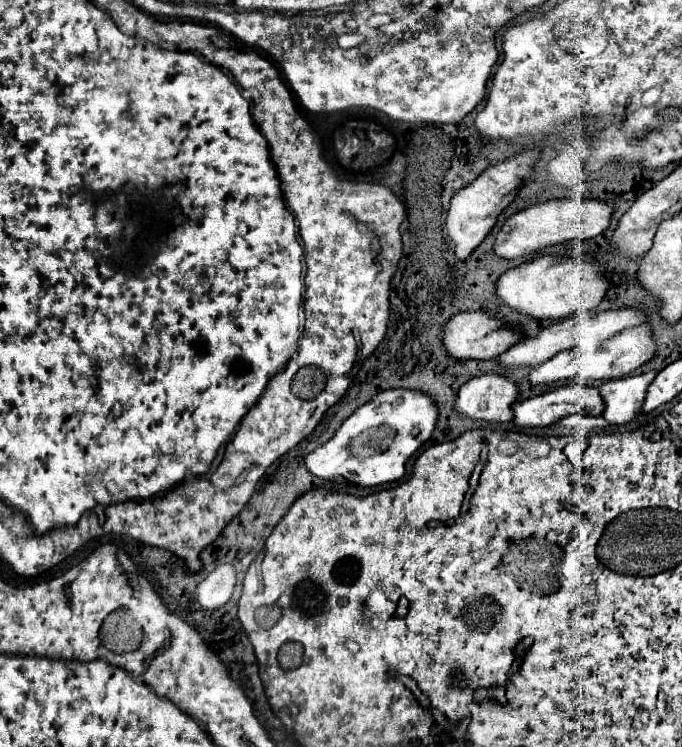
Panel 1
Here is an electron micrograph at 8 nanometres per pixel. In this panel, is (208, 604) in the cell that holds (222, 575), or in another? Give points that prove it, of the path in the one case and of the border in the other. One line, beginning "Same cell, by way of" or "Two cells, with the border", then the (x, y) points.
Same cell, by way of (208, 588)

